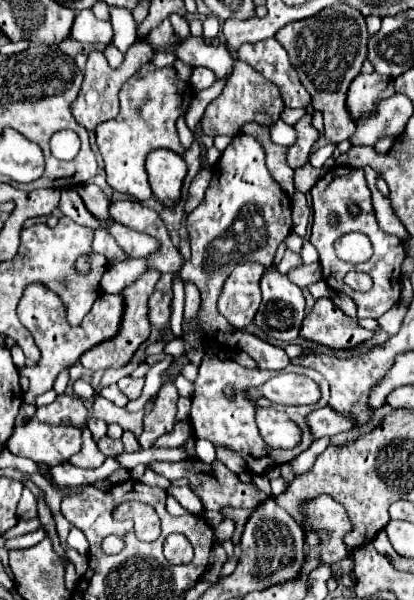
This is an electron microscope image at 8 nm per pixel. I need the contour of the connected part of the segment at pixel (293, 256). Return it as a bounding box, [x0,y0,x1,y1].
[277,250,303,274]

